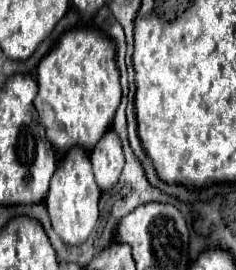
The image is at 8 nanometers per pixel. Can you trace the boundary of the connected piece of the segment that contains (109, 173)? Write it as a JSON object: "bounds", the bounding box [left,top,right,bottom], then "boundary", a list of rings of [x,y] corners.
{"bounds":[90,131,124,191],"boundary":[[[114,131],[104,133],[104,137],[98,141],[98,145],[90,151],[90,161],[94,165],[96,183],[102,191],[110,191],[122,173],[124,167],[124,155],[120,139]]]}

